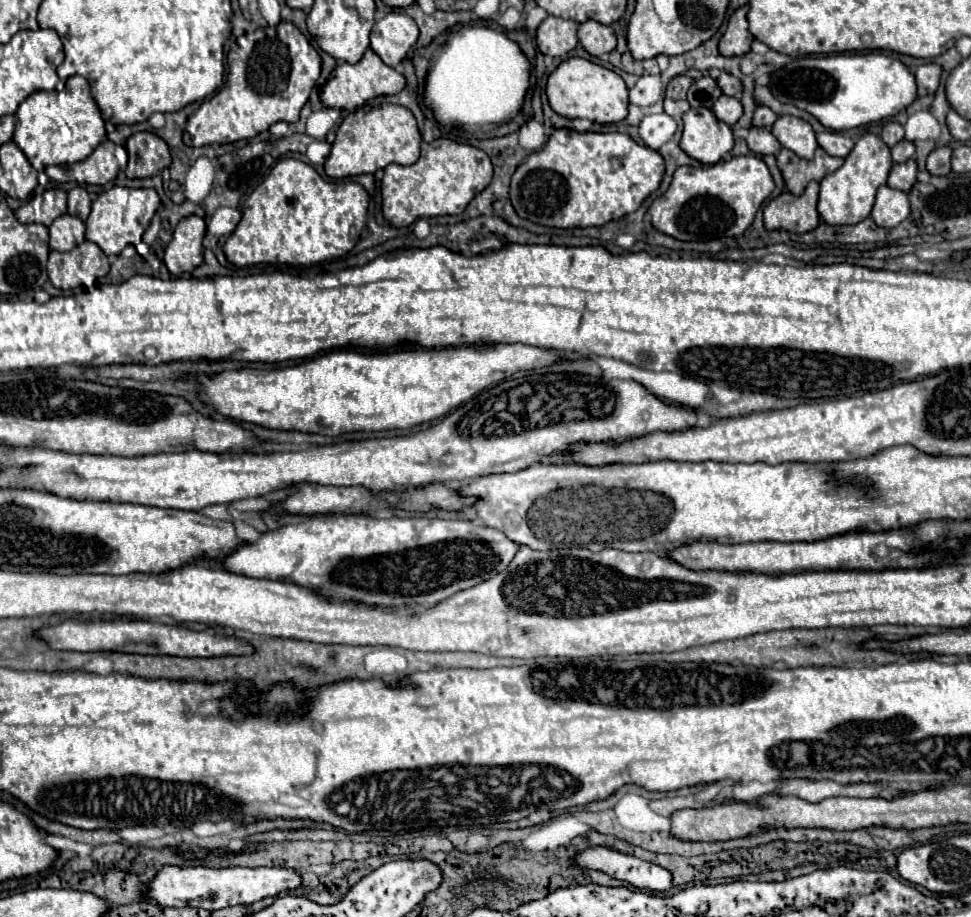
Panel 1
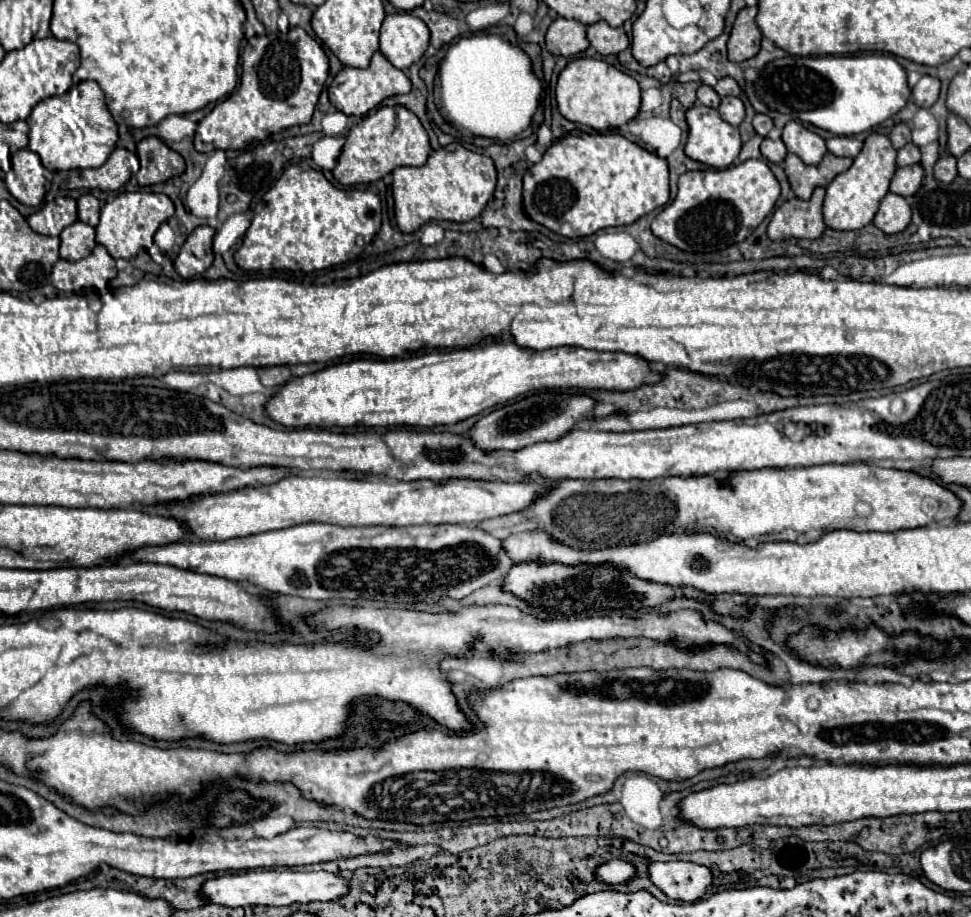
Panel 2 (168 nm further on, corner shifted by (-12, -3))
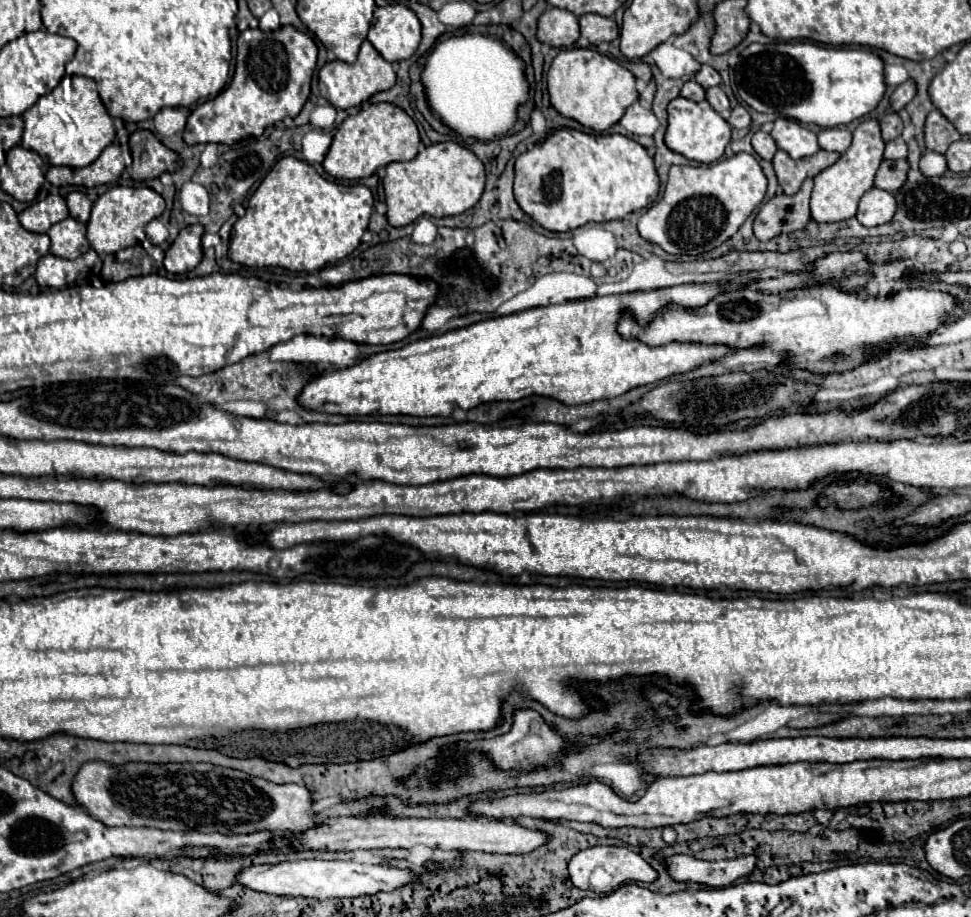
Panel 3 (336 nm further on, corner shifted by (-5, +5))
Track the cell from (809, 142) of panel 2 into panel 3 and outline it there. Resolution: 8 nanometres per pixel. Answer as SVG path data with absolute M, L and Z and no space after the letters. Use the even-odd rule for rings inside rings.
M777 117L773 131L771 131L771 137L775 139L777 147L787 151L789 157L793 157L793 159L809 157L819 151L817 135L787 117Z

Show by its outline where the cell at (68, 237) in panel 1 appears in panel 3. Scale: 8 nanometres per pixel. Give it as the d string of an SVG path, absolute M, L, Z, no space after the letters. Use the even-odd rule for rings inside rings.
M67 217L59 223L55 223L49 229L49 239L51 239L51 253L63 259L77 259L83 253L91 249L87 237L85 237L87 227L79 223L73 217Z

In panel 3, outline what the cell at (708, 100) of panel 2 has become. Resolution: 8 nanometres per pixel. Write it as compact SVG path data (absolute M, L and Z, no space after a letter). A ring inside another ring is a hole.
M687 81L681 87L681 97L691 99L691 101L703 101L705 99L705 89L701 85L697 85L695 81Z

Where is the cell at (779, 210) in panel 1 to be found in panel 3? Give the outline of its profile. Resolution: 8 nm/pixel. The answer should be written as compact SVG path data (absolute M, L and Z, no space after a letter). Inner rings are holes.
M805 179L795 195L775 195L769 199L753 221L753 233L759 241L769 241L779 233L803 229L811 221L809 197L813 179Z

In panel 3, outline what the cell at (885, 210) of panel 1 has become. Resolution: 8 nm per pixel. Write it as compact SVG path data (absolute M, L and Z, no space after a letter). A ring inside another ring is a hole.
M873 187L861 197L855 217L865 227L877 227L889 223L891 217L895 215L895 209L897 209L895 197L883 189Z

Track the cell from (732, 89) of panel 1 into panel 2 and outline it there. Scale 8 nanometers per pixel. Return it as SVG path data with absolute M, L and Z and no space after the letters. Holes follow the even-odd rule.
M724 77L718 81L718 85L714 87L718 91L718 95L726 97L726 95L734 95L734 97L740 97L740 87L738 83L732 79L732 77Z

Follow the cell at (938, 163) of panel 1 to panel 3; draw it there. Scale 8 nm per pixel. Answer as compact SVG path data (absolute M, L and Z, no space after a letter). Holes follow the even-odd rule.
M925 151L921 161L919 161L919 169L925 177L939 177L947 171L947 161L943 155L933 153L933 151Z

